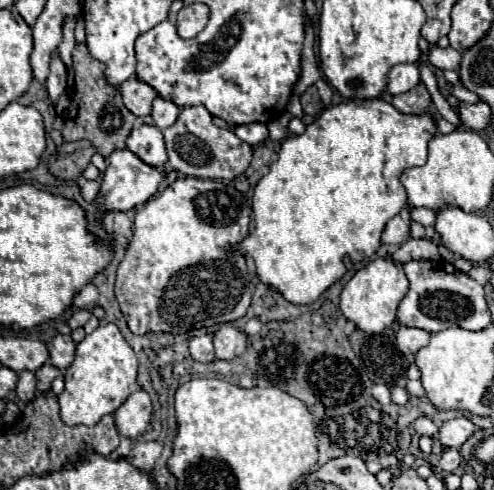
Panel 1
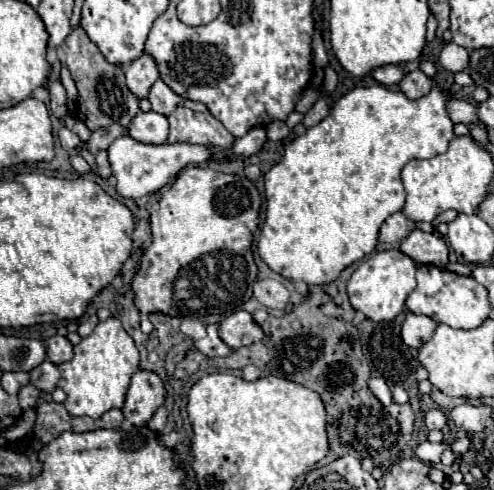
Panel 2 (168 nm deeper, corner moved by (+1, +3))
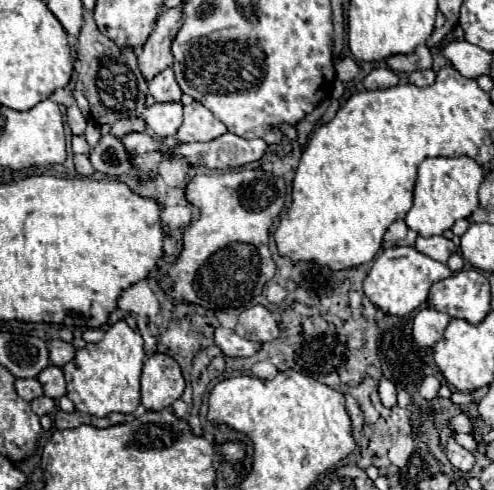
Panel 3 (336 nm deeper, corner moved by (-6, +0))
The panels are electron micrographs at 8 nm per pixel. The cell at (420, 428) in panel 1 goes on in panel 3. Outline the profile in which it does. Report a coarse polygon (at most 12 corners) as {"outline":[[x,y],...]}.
{"outline":[[465,412],[453,416],[449,424],[455,432],[473,432],[473,420]]}

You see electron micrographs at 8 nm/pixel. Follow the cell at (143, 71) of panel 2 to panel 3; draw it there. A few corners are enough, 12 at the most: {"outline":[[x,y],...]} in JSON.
{"outline":[[185,2],[159,16],[137,50],[151,80],[173,64],[171,44],[183,24]]}

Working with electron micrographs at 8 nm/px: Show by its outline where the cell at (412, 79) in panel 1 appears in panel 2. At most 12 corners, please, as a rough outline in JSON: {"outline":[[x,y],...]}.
{"outline":[[382,65],[372,71],[380,85],[392,87],[404,79],[400,65]]}

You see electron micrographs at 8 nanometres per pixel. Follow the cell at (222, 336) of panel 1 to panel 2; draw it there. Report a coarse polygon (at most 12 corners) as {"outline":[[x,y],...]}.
{"outline":[[238,311],[226,317],[218,335],[230,349],[264,337],[252,315]]}

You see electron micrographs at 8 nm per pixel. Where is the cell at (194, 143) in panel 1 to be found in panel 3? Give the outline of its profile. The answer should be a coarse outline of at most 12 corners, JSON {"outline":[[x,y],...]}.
{"outline":[[203,104],[185,106],[179,142],[209,142],[227,128]]}

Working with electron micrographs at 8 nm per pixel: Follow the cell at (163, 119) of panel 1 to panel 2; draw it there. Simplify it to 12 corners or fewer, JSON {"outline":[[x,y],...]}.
{"outline":[[162,79],[150,89],[152,111],[168,117],[182,103]]}

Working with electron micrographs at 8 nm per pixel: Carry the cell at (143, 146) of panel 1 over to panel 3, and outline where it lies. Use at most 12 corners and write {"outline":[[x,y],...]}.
{"outline":[[155,102],[143,120],[155,136],[175,136],[181,102]]}

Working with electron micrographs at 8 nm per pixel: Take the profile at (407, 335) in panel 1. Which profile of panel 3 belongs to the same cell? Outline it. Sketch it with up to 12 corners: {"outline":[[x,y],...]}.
{"outline":[[421,308],[413,320],[413,338],[431,348],[443,338],[451,316]]}

